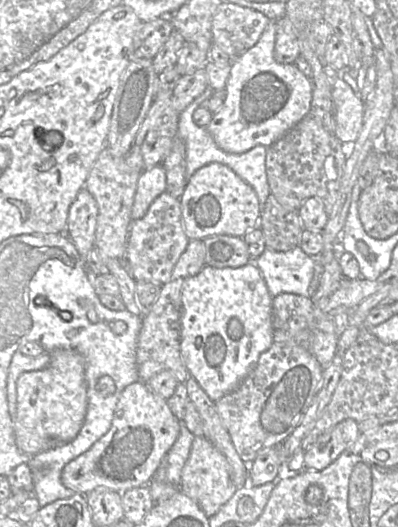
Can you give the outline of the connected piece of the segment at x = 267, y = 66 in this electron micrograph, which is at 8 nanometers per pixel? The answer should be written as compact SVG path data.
M272 20L258 42L232 61L226 83L226 99L223 106L213 113L207 130L223 151L242 154L261 145L269 147L301 122L309 113L312 101L312 82L294 64L279 63L274 57L276 27Z

